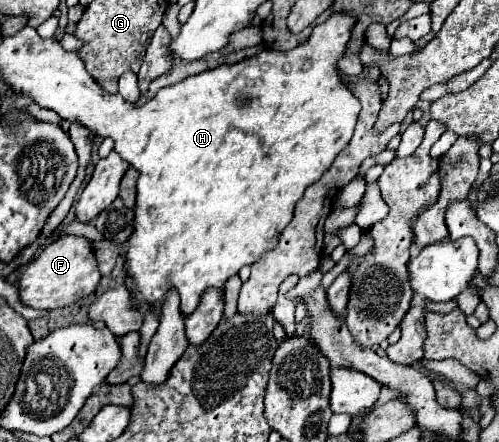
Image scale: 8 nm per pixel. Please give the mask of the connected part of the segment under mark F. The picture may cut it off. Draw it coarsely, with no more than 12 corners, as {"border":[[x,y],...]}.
{"border":[[87,237],[45,245],[19,281],[49,311],[91,295],[101,273]]}

